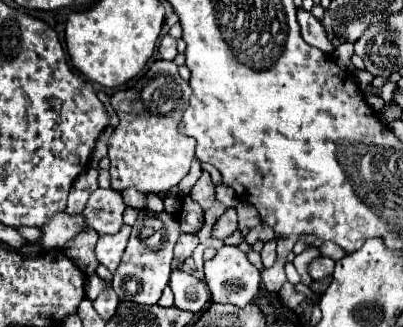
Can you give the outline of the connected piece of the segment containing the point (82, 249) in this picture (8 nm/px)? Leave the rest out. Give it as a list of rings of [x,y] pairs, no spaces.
[[[86,229],[82,231],[82,235],[74,237],[70,243],[66,243],[64,247],[64,253],[74,259],[74,263],[78,263],[78,267],[82,267],[82,271],[86,275],[94,273],[98,261],[96,261],[96,255],[94,255],[94,247],[96,247],[96,241],[98,241],[98,233],[94,229]]]

